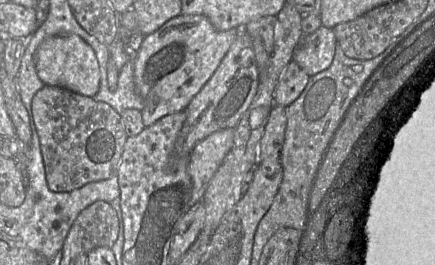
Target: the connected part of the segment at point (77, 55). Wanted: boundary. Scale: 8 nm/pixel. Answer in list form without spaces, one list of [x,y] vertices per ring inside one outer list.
[[[77,35],[48,37],[34,54],[39,78],[45,85],[59,86],[84,96],[93,97],[100,87],[100,66],[94,49]]]

